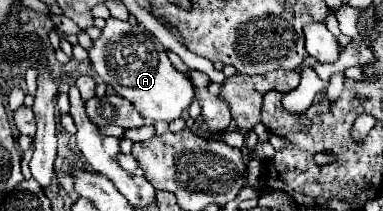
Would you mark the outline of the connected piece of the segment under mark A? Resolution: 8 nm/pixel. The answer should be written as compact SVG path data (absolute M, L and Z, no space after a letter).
M109 18L101 38L95 40L93 48L89 50L89 60L101 80L109 84L119 96L127 98L147 120L171 122L179 118L193 100L191 80L173 68L163 44L149 32L131 26L129 22Z

